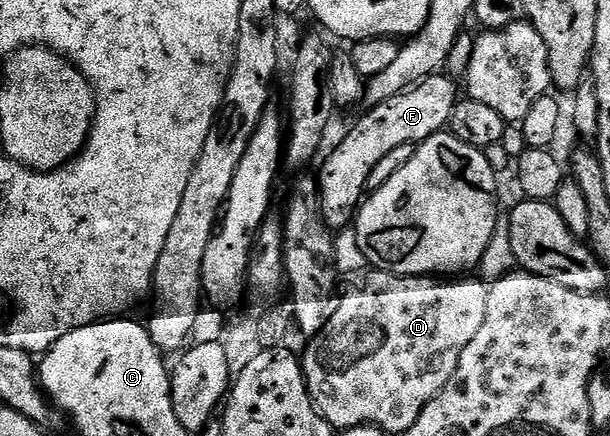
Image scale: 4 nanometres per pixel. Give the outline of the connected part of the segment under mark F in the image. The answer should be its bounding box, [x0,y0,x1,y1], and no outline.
[318,73,458,229]

